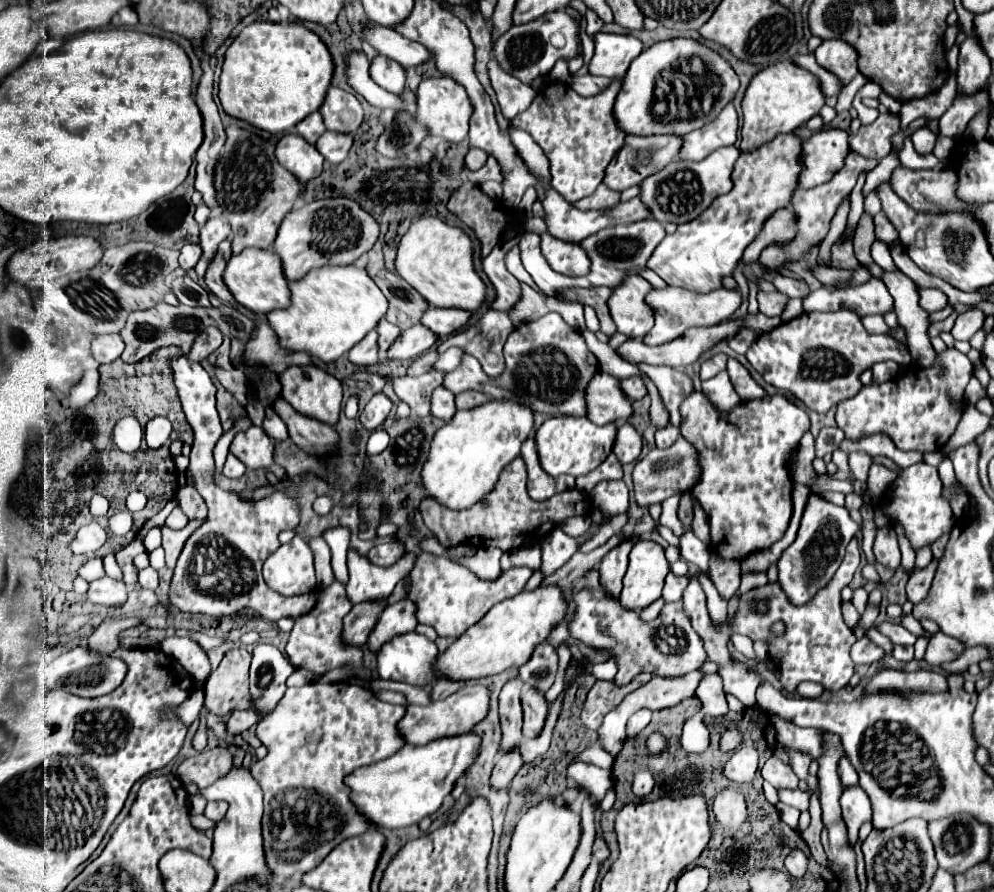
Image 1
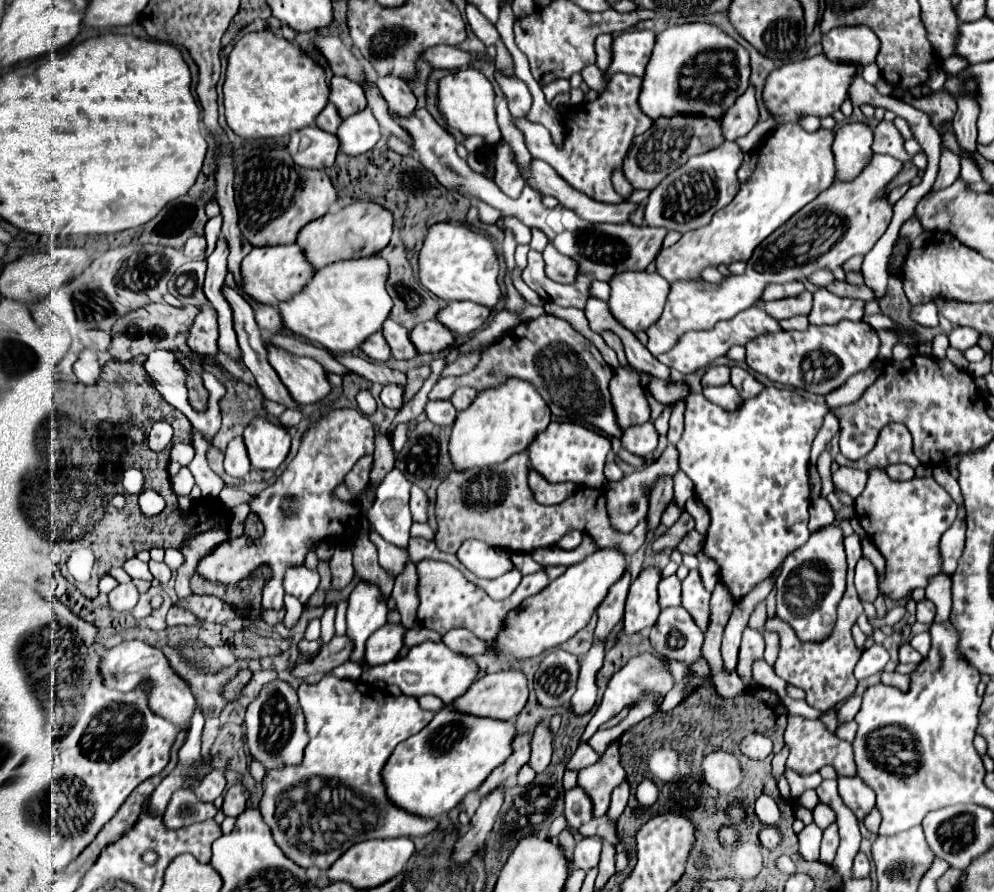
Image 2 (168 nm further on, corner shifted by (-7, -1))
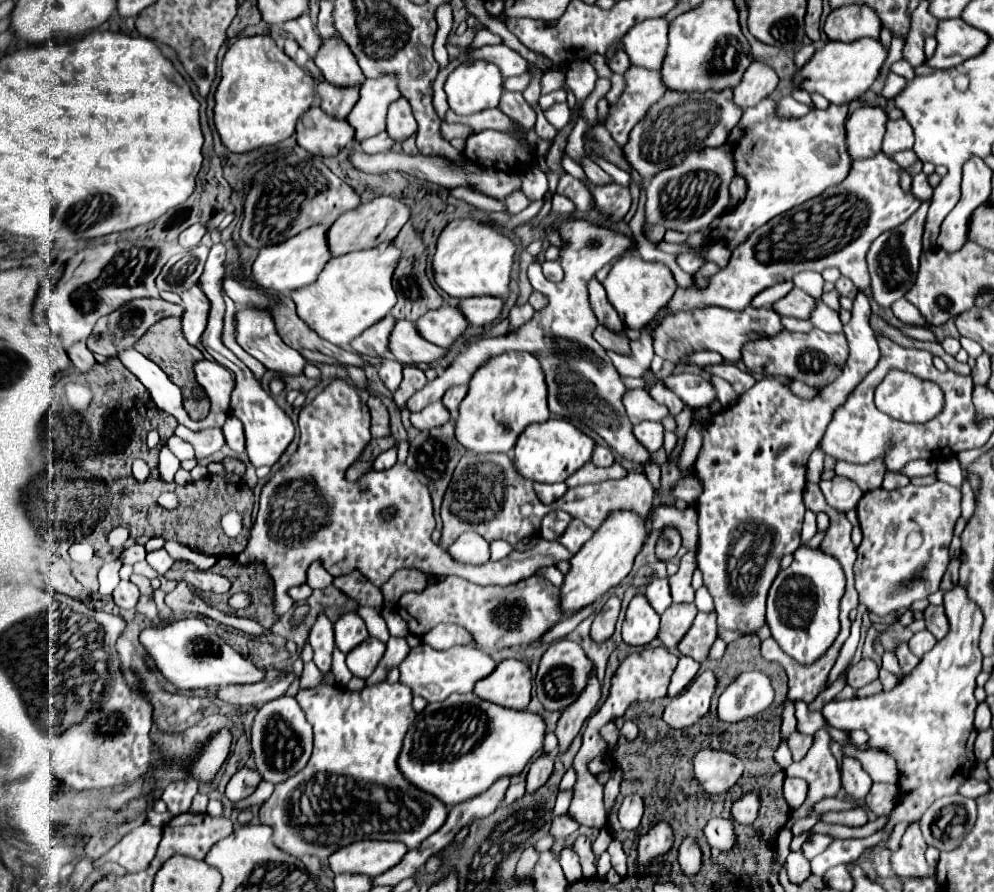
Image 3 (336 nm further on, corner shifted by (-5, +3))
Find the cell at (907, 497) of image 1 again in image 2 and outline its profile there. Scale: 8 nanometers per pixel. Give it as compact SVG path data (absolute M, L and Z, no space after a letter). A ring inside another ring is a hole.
M871 468L867 476L867 486L855 500L855 512L867 536L887 560L887 576L879 590L899 600L919 586L925 588L929 576L941 572L939 540L957 518L957 504L933 476L895 482L883 468Z

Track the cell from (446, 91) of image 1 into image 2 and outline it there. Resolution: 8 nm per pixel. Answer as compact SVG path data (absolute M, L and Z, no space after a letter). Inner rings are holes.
M465 68L453 74L447 74L445 78L439 80L439 90L437 90L437 108L443 120L459 130L463 136L481 136L485 138L487 146L495 146L501 140L501 132L495 120L495 104L493 104L495 92L491 82L477 70Z

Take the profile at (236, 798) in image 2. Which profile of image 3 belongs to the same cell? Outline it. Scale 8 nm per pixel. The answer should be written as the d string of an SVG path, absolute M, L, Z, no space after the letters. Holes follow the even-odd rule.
M241 768L227 784L227 790L225 790L225 796L231 800L231 802L239 802L239 800L245 800L247 796L251 796L255 792L255 788L259 786L259 782L263 780L263 776L259 776L257 770L251 770L251 768Z

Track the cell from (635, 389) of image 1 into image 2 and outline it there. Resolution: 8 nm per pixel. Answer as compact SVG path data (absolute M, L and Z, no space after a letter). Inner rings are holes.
M649 380L649 394L661 404L673 404L677 400L685 400L689 394L687 384L677 384L673 380Z

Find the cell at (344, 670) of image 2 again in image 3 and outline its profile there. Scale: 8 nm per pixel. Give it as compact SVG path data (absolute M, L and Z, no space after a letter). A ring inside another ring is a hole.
M367 638L363 644L359 644L357 648L353 648L353 652L347 654L347 668L351 670L353 676L367 680L377 668L383 654L385 654L385 644L375 638Z

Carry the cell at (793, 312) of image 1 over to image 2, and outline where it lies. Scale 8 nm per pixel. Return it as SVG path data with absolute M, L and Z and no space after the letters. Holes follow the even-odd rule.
M795 316L791 320L781 320L779 324L783 330L805 330L809 326L809 320L807 316Z

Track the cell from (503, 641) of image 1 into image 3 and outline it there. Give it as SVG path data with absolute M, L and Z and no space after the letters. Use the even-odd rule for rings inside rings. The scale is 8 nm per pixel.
M631 510L611 512L609 518L595 530L593 538L571 558L571 570L565 576L561 588L561 608L567 614L573 614L583 606L595 602L603 594L607 594L619 582L623 582L633 568L635 556L645 546L647 536L649 536L647 520L637 516L637 512Z

